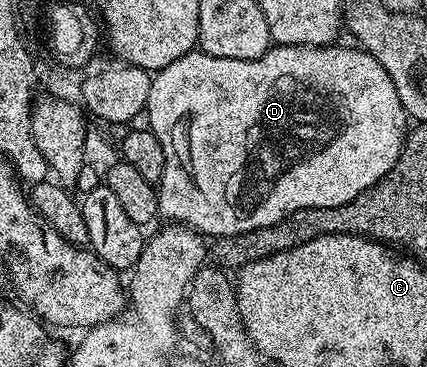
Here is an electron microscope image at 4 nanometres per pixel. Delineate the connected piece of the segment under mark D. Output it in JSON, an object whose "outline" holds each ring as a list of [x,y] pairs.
{"outline":[[[333,44],[331,46],[282,46],[273,45],[265,54],[254,60],[226,60],[210,56],[197,48],[186,56],[166,64],[166,68],[152,74],[148,129],[158,136],[162,152],[166,155],[166,164],[158,183],[160,196],[159,217],[172,224],[190,226],[201,236],[224,238],[227,234],[241,234],[257,230],[263,226],[273,226],[299,210],[306,208],[334,208],[354,200],[359,194],[365,194],[375,182],[380,182],[394,168],[398,156],[404,151],[404,139],[410,129],[408,113],[398,100],[397,89],[382,68],[382,64],[364,49],[352,44]]]}

